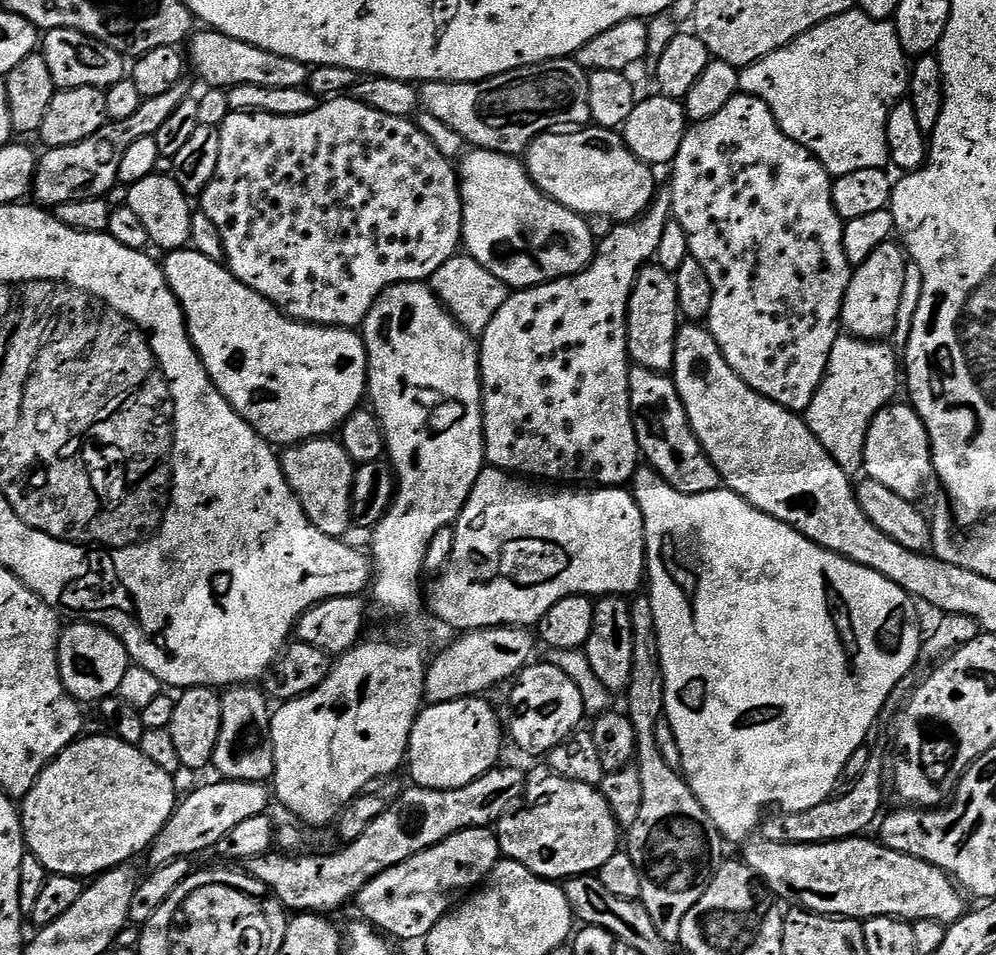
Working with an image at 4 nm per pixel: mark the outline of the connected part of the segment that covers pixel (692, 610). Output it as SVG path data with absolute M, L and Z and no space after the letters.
M644 466L631 481L630 491L644 519L646 594L654 606L658 654L662 654L662 678L666 678L664 714L674 730L674 738L678 738L679 771L725 841L744 842L751 837L748 836L751 832L759 829L765 811L763 808L767 804L776 804L772 806L785 812L801 812L833 799L836 784L842 779L847 762L859 747L869 743L868 735L880 711L888 708L893 690L909 679L908 671L912 667L917 667L922 643L920 620L916 617L917 605L913 597L890 582L890 578L810 542L810 538L778 518L758 510L726 486L708 493L680 493L659 473Z

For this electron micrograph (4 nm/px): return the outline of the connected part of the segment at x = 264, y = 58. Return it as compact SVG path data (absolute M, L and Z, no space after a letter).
M215 30L200 31L197 31L190 40L190 45L192 44L190 68L191 71L193 68L210 87L227 90L239 84L249 84L274 90L290 90L307 85L309 65L298 62L294 58L282 58L282 54L270 54L258 46L238 42Z

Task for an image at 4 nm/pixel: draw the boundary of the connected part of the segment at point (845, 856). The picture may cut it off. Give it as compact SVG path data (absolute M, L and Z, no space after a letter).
M760 838L757 844L748 842L743 845L742 859L781 901L789 900L792 906L819 912L822 916L838 916L861 922L875 916L894 916L909 922L937 920L945 926L963 918L966 914L966 896L952 877L930 862L922 862L913 856L885 848L875 839L864 839L868 838L835 840L829 844L771 844Z

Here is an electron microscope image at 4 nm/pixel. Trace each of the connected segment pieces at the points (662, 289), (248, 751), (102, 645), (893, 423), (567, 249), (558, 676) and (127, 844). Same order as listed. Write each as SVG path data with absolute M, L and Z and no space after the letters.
M649 262L638 274L628 303L628 354L633 365L668 374L676 353L676 334L682 327L676 278L660 264Z
M237 684L234 688L223 689L221 733L211 761L211 767L217 768L223 779L262 784L275 777L272 749L273 709L268 708L269 697L261 689L260 692L252 684Z
M76 622L60 633L60 648L56 651L60 663L60 677L64 688L78 702L99 702L107 696L117 695L122 678L125 677L130 661L126 646L120 637L98 624Z
M903 403L889 404L874 418L874 422L870 422L864 462L869 469L871 467L880 468L878 478L882 482L882 486L890 486L890 490L894 490L894 494L898 494L898 498L916 502L919 501L920 495L921 497L925 495L934 476L932 447L922 418L918 418L911 403Z
M472 148L463 153L460 162L460 197L464 203L462 244L467 255L486 266L486 270L490 270L494 278L507 284L509 289L519 290L545 284L563 276L572 276L587 268L596 254L597 246L597 241L593 240L588 229L587 219L544 195L528 175L528 169L516 156L506 156L503 152L491 152L485 148Z
M547 662L529 663L528 667L521 670L515 677L516 689L512 692L512 717L506 720L506 732L512 740L524 752L532 756L543 757L558 742L562 742L581 727L586 720L582 693L570 674L558 670L558 666Z
M103 734L104 736L88 736L77 739L76 743L71 744L66 751L58 754L42 770L38 782L30 790L30 794L25 796L22 801L22 823L24 826L24 842L27 851L42 862L42 866L54 876L79 876L81 878L95 878L101 872L108 872L112 868L118 868L129 863L131 856L147 853L152 847L152 843L158 838L158 834L166 826L166 822L172 816L172 811L178 803L176 796L176 784L173 773L161 770L159 766L154 766L146 754L142 754L139 746L122 742L117 736Z

